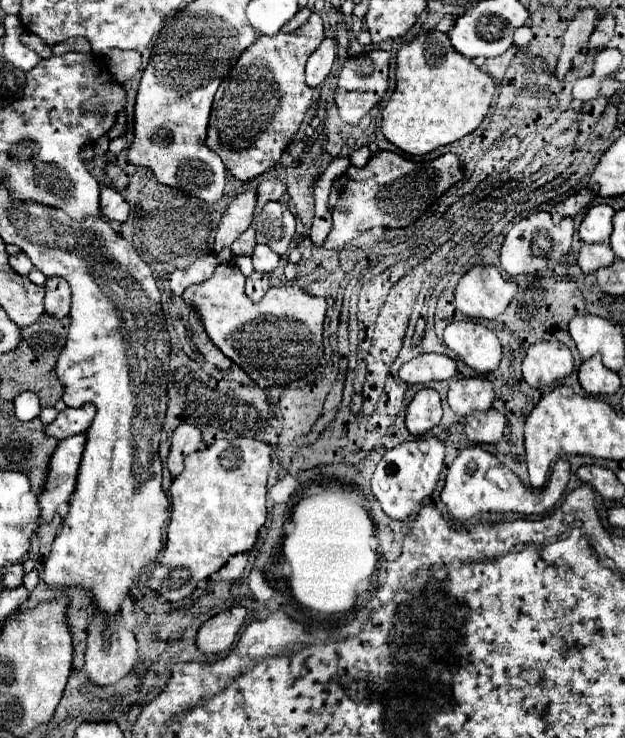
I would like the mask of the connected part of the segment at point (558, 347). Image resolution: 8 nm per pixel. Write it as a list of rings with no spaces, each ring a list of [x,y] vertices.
[[[538,341],[530,345],[522,361],[524,381],[534,389],[546,389],[554,381],[570,377],[572,371],[572,353],[564,343],[558,341]]]

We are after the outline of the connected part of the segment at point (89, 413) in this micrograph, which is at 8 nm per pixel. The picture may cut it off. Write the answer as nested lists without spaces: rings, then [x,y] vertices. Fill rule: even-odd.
[[[82,405],[76,409],[66,407],[64,411],[58,413],[58,417],[50,425],[44,425],[44,431],[46,431],[46,435],[62,441],[62,439],[68,439],[72,435],[88,431],[94,415],[96,415],[94,405]]]

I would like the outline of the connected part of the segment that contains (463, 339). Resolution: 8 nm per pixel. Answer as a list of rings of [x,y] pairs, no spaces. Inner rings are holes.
[[[452,321],[444,331],[444,343],[478,373],[492,373],[502,361],[498,337],[474,321]]]

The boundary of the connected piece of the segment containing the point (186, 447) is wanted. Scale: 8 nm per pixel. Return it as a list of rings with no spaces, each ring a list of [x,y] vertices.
[[[182,423],[176,427],[176,431],[172,435],[170,455],[168,455],[168,469],[170,469],[172,477],[176,477],[178,473],[184,471],[184,457],[198,451],[200,447],[202,447],[202,435],[200,435],[198,427],[194,427],[190,423]]]

